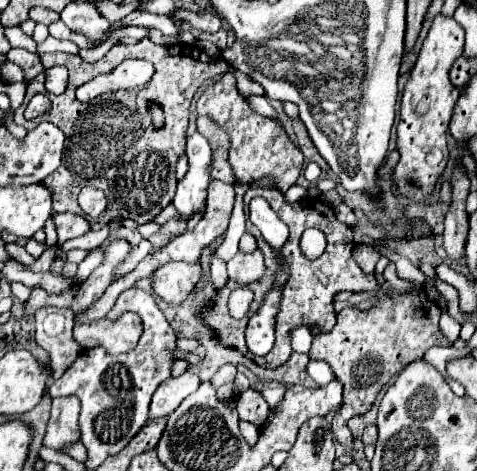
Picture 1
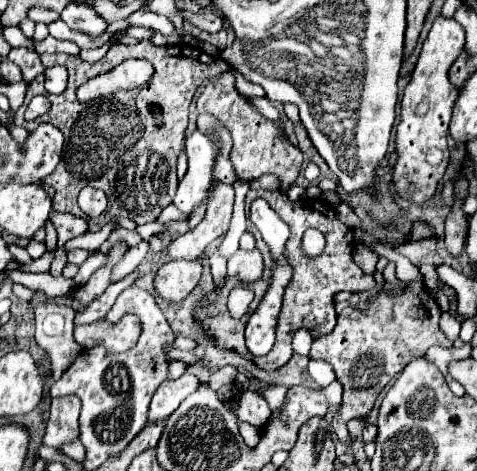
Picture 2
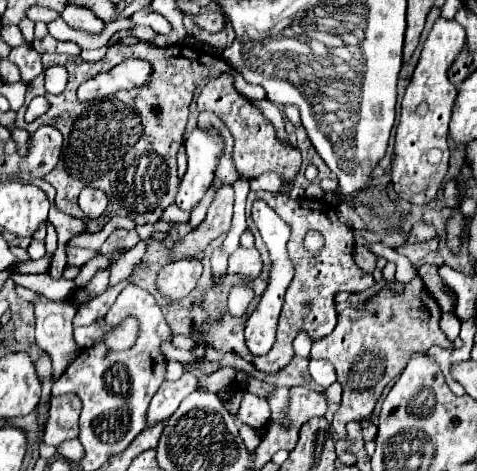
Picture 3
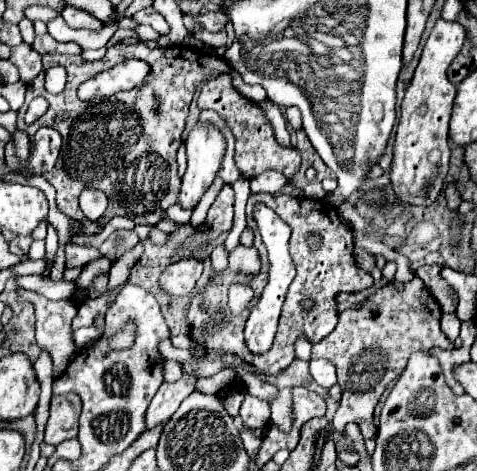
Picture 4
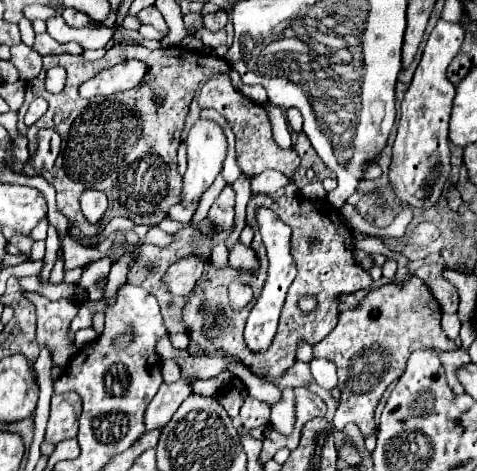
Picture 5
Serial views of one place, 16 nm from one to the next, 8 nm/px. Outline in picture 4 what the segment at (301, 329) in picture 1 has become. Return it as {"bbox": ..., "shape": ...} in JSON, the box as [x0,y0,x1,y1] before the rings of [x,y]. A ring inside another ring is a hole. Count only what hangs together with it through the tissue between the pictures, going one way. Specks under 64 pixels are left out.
{"bbox":[294,334,310,360],"shape":[[[302,334],[302,336],[298,336],[296,338],[296,342],[294,342],[294,348],[296,348],[296,356],[298,358],[302,358],[302,360],[310,360],[310,340]]]}

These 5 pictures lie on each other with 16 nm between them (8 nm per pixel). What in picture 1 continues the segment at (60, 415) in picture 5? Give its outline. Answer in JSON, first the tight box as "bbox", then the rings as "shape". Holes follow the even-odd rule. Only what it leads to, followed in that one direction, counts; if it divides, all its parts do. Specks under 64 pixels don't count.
{"bbox":[44,396,80,452],"shape":[[[76,396],[54,398],[48,432],[44,436],[44,446],[60,452],[64,446],[78,442],[80,440],[78,414],[80,414],[80,402]]]}

